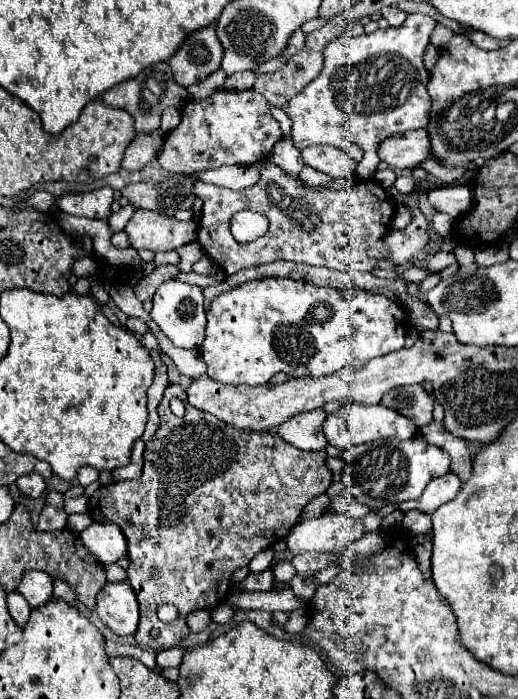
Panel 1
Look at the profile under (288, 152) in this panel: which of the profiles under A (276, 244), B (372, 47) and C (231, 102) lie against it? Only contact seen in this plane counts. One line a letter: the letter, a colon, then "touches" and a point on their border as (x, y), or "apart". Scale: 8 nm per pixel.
A: touches (282, 168)
B: touches (294, 143)
C: touches (272, 147)

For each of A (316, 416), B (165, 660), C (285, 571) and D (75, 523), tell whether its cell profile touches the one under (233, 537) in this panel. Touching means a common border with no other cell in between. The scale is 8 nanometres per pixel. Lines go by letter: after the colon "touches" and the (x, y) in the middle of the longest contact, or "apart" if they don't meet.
A: touches (295, 446)
B: touches (165, 648)
C: apart
D: touches (90, 516)

